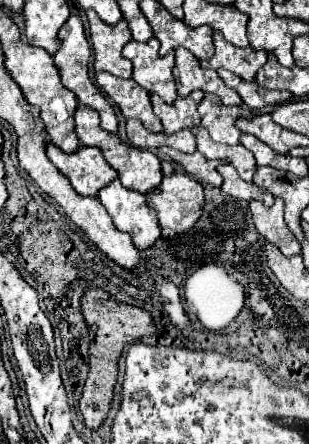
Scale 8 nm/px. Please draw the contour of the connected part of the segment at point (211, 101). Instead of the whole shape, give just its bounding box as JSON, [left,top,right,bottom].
[197,94,241,144]

